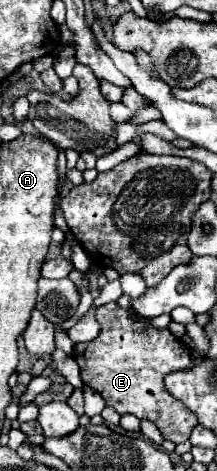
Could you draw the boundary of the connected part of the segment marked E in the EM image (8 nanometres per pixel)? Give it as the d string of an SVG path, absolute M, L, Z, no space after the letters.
M116 301L96 309L96 321L102 331L98 341L90 345L76 345L74 359L80 365L80 377L84 385L98 391L106 405L120 415L132 413L138 419L152 421L164 439L184 443L192 429L198 425L198 417L164 387L164 377L170 371L188 369L192 365L192 353L186 343L178 341L168 329L156 329L150 323L134 321L132 309L122 309Z

